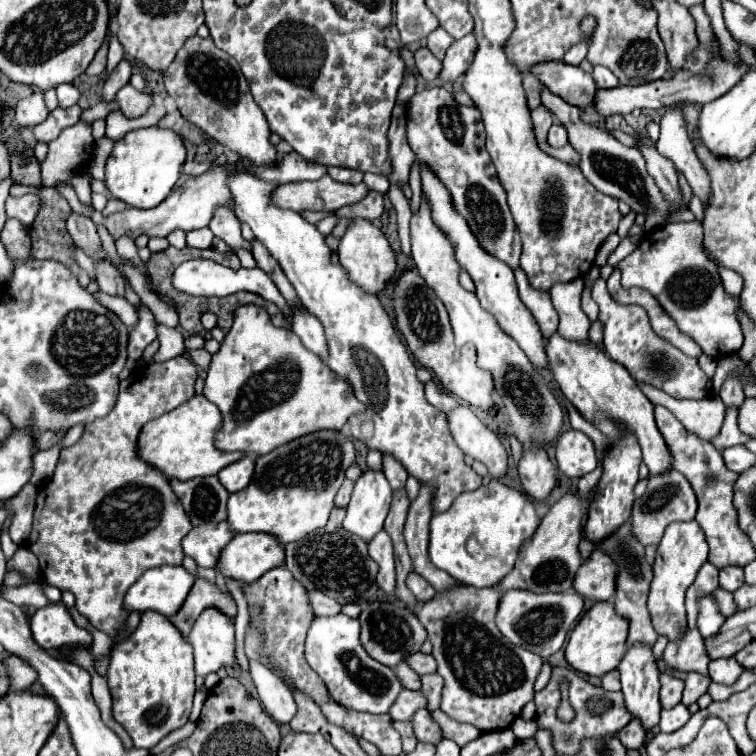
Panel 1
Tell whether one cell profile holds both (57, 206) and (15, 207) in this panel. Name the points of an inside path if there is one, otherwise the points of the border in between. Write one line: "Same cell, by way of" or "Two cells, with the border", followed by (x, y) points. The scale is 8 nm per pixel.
Two cells, with the border (27, 192), (37, 194), (40, 197), (41, 202), (41, 206), (38, 210), (35, 222), (32, 225), (28, 226)

